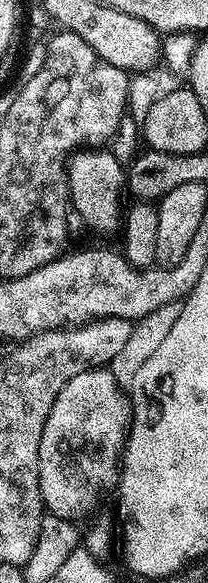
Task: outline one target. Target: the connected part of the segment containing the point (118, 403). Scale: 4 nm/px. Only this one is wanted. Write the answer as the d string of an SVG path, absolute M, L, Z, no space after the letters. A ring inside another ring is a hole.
M111 367L91 368L82 374L74 374L74 378L62 386L46 418L46 426L42 426L42 442L38 442L38 486L45 509L51 515L80 522L103 502L104 496L117 491L131 427L132 402L125 385L114 378Z

